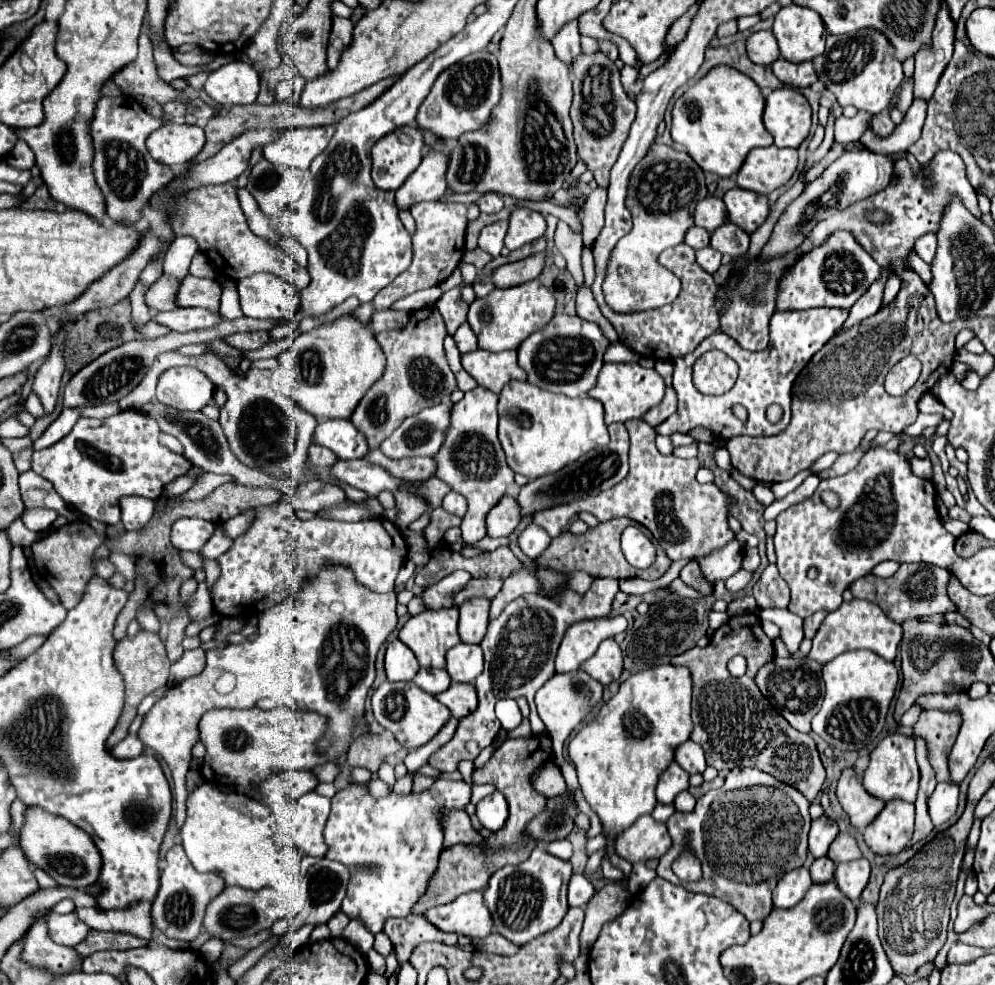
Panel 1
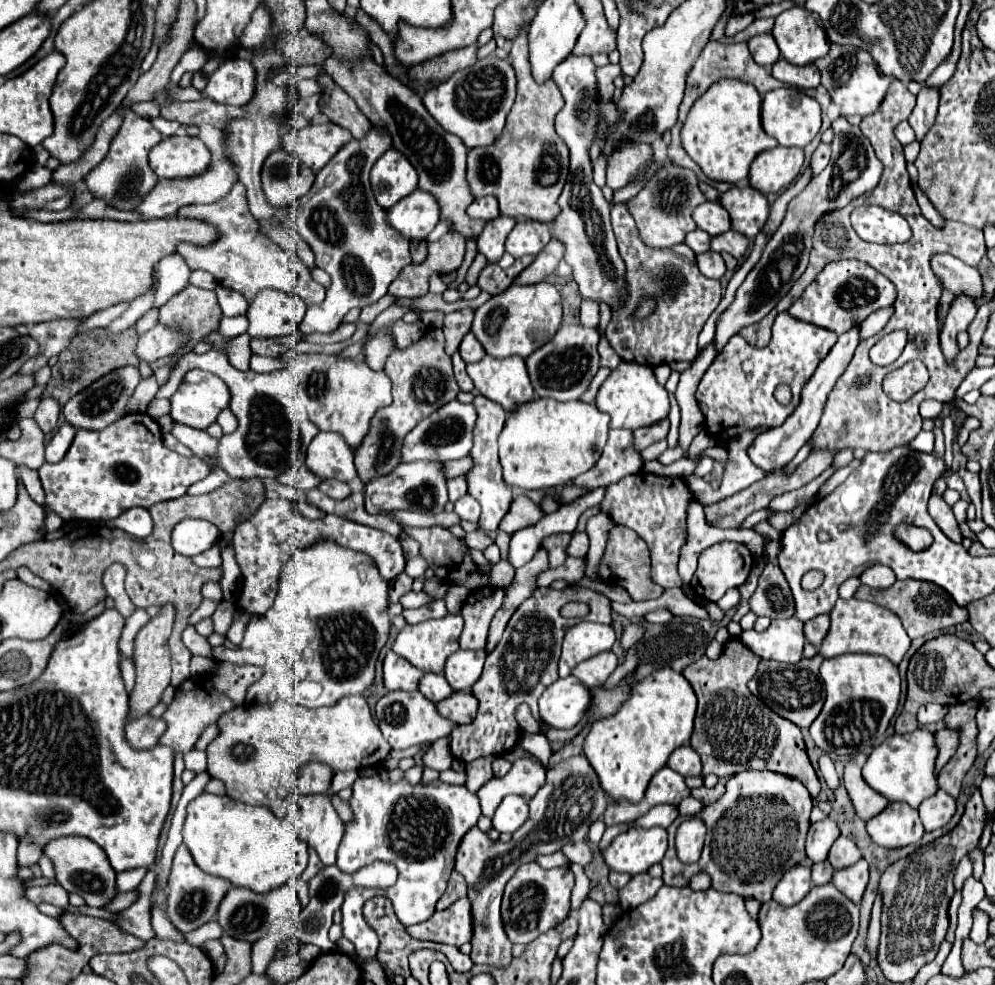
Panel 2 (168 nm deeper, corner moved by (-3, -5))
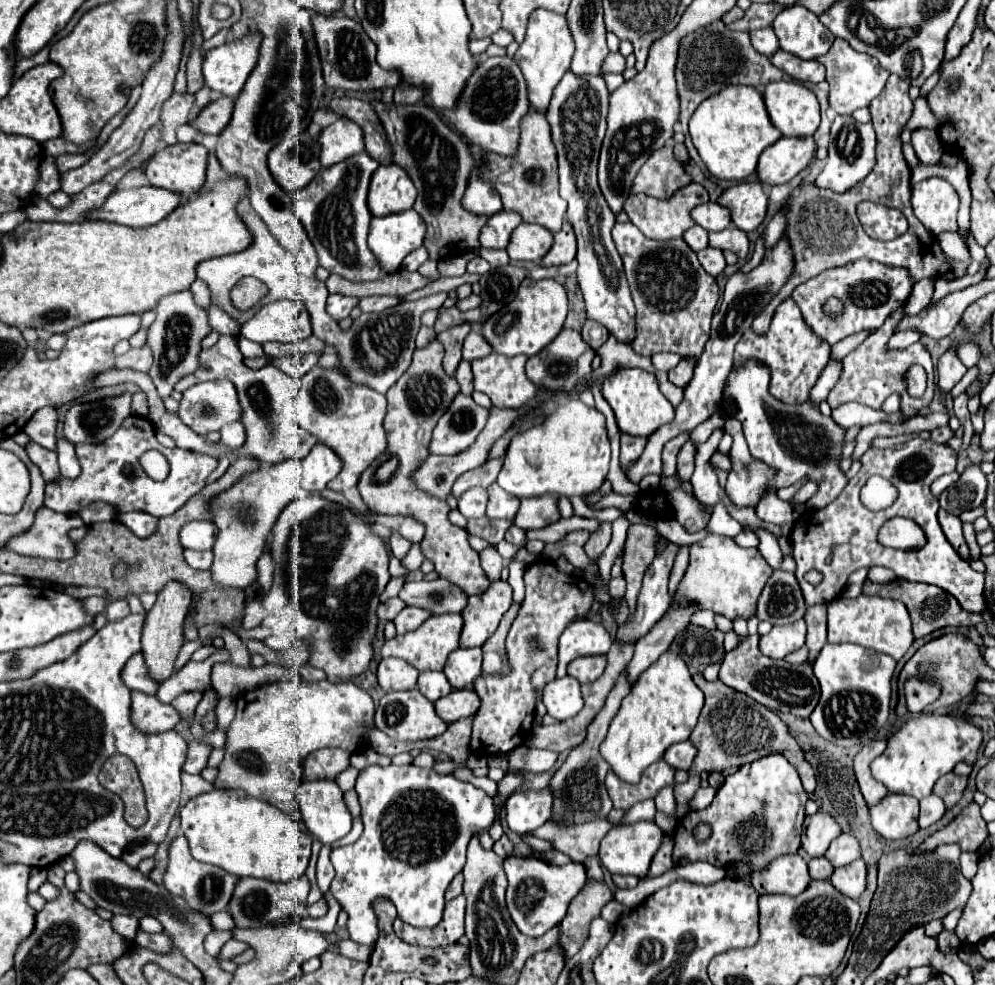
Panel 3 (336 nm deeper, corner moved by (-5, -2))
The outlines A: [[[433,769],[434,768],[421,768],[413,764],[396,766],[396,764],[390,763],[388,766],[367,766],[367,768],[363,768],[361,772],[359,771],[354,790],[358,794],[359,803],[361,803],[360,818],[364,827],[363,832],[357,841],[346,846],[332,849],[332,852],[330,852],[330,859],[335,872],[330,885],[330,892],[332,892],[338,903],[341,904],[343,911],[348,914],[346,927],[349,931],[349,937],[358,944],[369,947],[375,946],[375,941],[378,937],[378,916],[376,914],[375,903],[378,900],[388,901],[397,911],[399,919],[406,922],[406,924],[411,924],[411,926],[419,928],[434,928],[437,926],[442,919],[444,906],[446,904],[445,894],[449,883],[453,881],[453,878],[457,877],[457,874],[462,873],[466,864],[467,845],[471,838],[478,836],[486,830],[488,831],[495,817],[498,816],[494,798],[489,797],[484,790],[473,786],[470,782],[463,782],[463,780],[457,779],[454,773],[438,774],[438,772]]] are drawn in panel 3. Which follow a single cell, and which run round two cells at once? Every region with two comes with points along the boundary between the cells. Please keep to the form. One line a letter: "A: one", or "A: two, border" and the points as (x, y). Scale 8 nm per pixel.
A: one

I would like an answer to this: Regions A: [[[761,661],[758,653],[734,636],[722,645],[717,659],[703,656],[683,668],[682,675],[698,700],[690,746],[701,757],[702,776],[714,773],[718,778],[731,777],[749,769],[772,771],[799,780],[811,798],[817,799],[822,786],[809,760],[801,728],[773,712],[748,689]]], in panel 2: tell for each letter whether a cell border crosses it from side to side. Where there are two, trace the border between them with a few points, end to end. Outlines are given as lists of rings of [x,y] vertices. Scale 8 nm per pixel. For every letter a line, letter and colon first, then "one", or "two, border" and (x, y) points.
A: one

